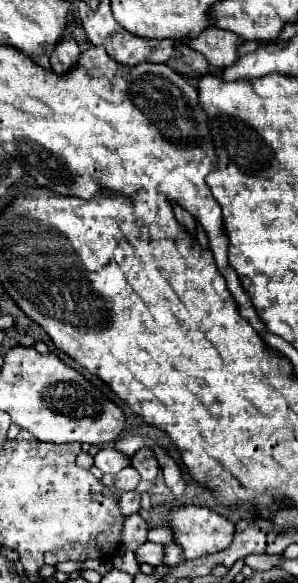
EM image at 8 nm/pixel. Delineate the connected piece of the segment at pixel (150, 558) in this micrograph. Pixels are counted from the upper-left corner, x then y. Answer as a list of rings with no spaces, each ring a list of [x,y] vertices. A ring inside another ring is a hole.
[[[145,542],[141,548],[137,548],[135,552],[137,556],[137,562],[143,564],[151,564],[151,566],[159,566],[163,562],[163,556],[165,556],[165,546],[163,544],[151,544],[151,542]]]

